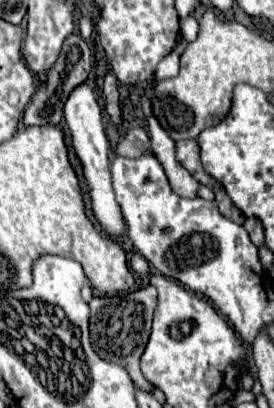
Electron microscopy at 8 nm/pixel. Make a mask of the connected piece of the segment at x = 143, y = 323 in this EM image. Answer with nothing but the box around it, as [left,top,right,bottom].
[90,286,156,392]

